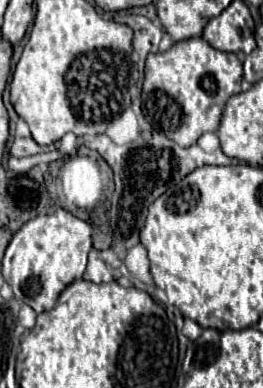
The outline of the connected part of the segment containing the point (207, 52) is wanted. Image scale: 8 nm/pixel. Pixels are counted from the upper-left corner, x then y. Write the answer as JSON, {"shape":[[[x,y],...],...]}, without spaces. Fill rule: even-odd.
{"shape":[[[189,38],[173,44],[163,54],[149,54],[143,82],[145,120],[179,146],[191,146],[205,132],[215,132],[225,102],[241,92],[243,66],[233,52],[215,50],[203,38]]]}

